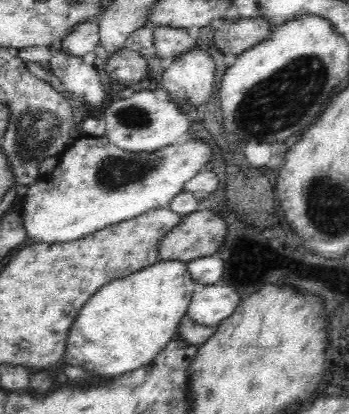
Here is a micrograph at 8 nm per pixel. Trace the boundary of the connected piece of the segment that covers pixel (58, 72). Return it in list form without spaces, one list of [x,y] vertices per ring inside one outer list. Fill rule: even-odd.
[[[59,42],[49,44],[48,49],[50,59],[44,67],[75,97],[91,106],[101,106],[105,92],[99,90],[99,75],[95,66],[86,64],[82,57],[65,52]]]

